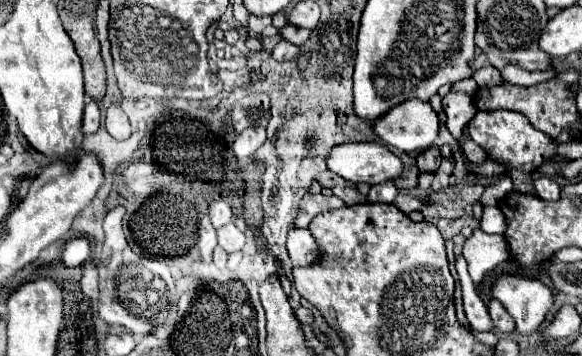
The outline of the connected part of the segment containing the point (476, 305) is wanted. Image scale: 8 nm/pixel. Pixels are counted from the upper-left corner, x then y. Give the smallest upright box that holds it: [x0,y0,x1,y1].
[456,255,492,331]

